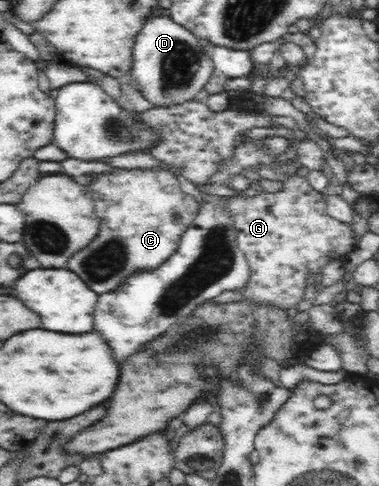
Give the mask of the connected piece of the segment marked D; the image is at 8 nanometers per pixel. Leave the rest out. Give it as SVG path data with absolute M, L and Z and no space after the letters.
M150 16L135 37L134 64L128 71L156 107L183 104L207 84L214 63L203 56L199 39L170 16Z

